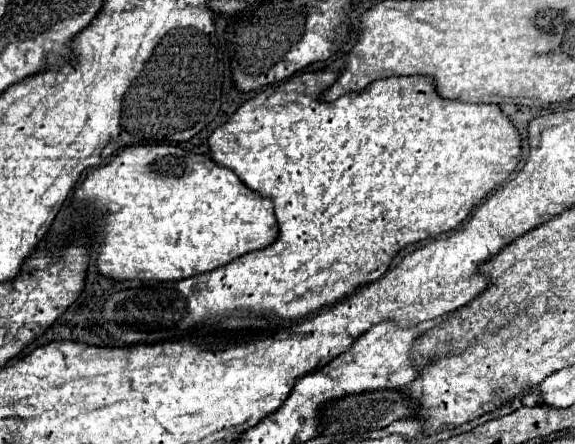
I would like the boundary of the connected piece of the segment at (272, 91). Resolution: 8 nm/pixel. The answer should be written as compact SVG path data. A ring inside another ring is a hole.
M315 71L315 73L303 73L295 75L289 81L281 85L267 87L261 91L255 99L249 99L243 103L231 119L213 131L209 137L209 147L211 147L211 157L215 163L229 167L243 183L249 185L249 189L261 193L263 197L271 197L275 203L275 217L279 223L279 237L273 245L253 251L249 255L241 255L235 261L231 261L225 267L213 269L203 275L195 275L189 279L181 281L167 281L167 283L157 283L145 289L125 289L117 295L113 295L105 307L103 307L103 325L107 329L107 337L111 345L133 345L133 343L163 343L163 341L173 341L177 335L183 337L187 329L191 329L195 323L213 317L213 315L231 315L231 313L253 313L253 315L277 315L283 321L301 321L309 313L321 309L323 305L333 305L339 299L347 297L353 293L357 287L371 283L379 279L391 265L393 257L407 245L433 239L441 233L453 231L457 225L463 223L463 219L469 215L469 211L487 195L493 191L493 187L501 185L517 167L521 161L521 137L511 119L501 111L499 105L485 105L485 103L463 103L463 101L453 101L453 99L443 99L437 89L435 81L431 77L391 77L391 79L379 79L371 85L367 85L359 93L347 93L339 97L337 101L323 101L321 95L325 89L331 85L331 81L337 79L339 71Z

